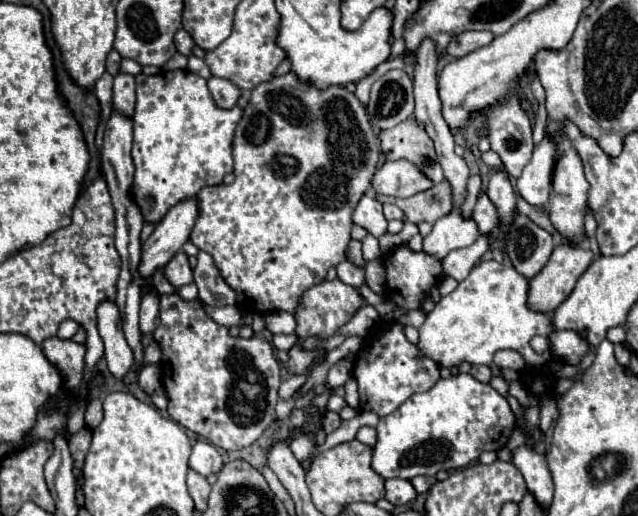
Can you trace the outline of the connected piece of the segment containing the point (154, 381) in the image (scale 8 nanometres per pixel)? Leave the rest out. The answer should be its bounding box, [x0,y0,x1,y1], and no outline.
[138,364,162,394]

